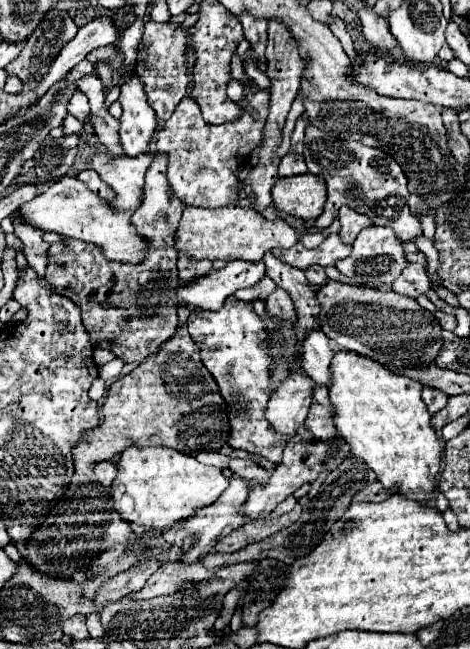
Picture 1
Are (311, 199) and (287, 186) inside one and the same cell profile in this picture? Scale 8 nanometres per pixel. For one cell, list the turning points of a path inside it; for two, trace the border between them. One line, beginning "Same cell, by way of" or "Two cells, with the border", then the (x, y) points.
Same cell, by way of (298, 194)

